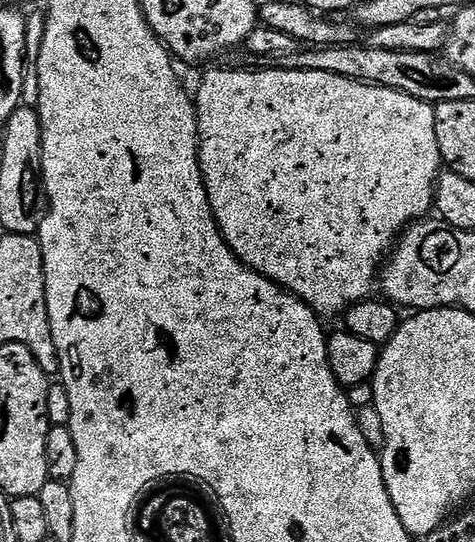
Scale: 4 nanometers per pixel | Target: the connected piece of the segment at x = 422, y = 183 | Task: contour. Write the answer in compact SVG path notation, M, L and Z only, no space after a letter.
M244 67L244 69L209 70L208 73L204 75L203 82L199 85L199 90L194 90L193 100L195 103L195 114L199 120L199 166L201 167L201 175L203 176L205 187L207 188L209 203L211 204L215 221L219 225L219 230L225 239L225 243L229 243L233 255L237 255L237 259L241 263L245 263L253 271L265 275L270 281L277 283L282 289L286 289L288 293L293 294L294 297L301 298L309 308L315 310L316 313L322 315L324 318L331 317L334 313L339 313L339 315L346 314L347 309L352 303L368 300L368 298L372 296L371 288L373 288L374 285L376 288L377 278L380 276L381 266L385 261L385 254L394 246L399 234L402 233L408 225L415 224L417 219L426 218L428 214L432 212L435 204L435 185L439 181L441 170L444 168L441 151L437 147L435 105L430 101L413 99L413 95L405 95L401 91L393 91L392 89L377 87L376 85L366 85L360 81L345 79L341 75L329 75L329 71L293 71L292 69L256 69L252 71L247 67Z

